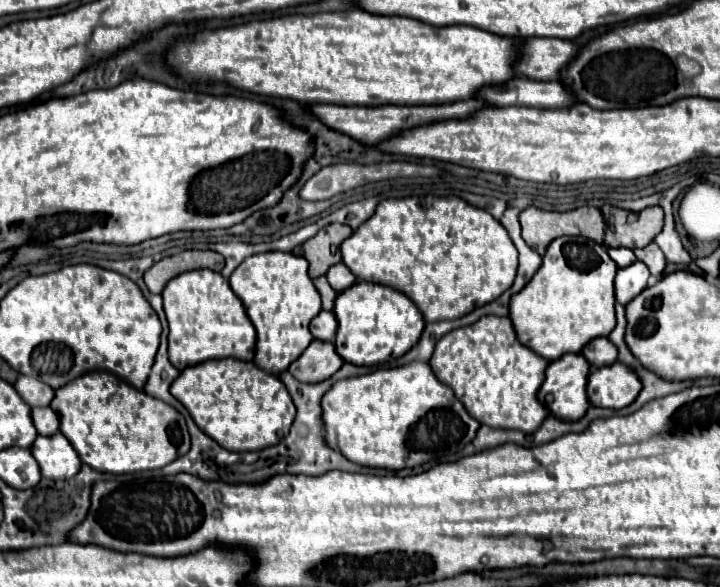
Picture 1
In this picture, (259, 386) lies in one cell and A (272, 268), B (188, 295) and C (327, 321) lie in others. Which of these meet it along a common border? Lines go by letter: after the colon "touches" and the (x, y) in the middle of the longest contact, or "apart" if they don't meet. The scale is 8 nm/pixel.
A: touches (264, 369)
B: touches (218, 358)
C: apart

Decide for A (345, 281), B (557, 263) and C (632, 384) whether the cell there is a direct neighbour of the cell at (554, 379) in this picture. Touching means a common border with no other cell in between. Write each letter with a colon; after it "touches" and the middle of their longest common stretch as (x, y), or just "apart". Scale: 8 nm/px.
A: apart
B: touches (565, 353)
C: touches (586, 388)

